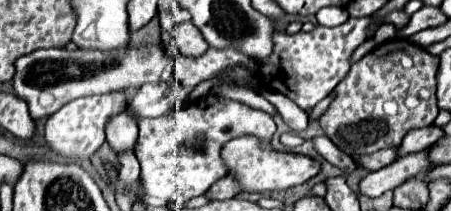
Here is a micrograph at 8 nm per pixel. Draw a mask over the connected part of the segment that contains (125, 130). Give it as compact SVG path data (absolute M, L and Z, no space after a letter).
M126 105L126 113L118 113L110 117L106 123L106 141L116 153L132 151L138 139L138 123L130 117L130 105Z

